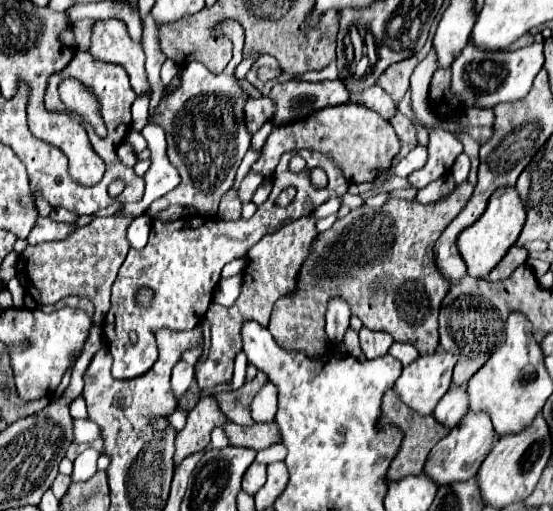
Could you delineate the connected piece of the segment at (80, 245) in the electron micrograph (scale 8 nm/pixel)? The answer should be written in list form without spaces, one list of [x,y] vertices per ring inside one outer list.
[[[94,217],[90,225],[74,229],[66,239],[28,245],[16,265],[16,277],[24,289],[42,305],[56,303],[68,295],[86,297],[94,303],[94,323],[102,323],[110,309],[110,289],[130,249],[126,239],[128,217]]]

